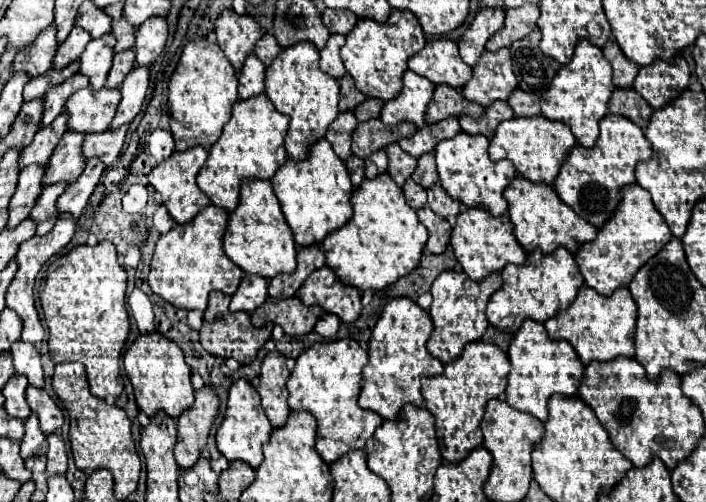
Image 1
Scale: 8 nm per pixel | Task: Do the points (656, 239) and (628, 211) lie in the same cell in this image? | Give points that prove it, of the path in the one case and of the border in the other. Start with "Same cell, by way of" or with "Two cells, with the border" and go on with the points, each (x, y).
Same cell, by way of (645, 226)

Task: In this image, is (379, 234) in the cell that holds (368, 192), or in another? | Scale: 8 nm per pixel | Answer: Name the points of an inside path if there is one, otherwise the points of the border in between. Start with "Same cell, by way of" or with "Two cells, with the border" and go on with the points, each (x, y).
Same cell, by way of (372, 204), (382, 228)

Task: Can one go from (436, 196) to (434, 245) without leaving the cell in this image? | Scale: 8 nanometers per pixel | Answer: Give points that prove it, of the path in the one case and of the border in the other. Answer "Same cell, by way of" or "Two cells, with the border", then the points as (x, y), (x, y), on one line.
Two cells, with the border (428, 206), (429, 209), (431, 209), (431, 211), (434, 211), (439, 217), (443, 217), (443, 219), (448, 220), (448, 222), (453, 223)

